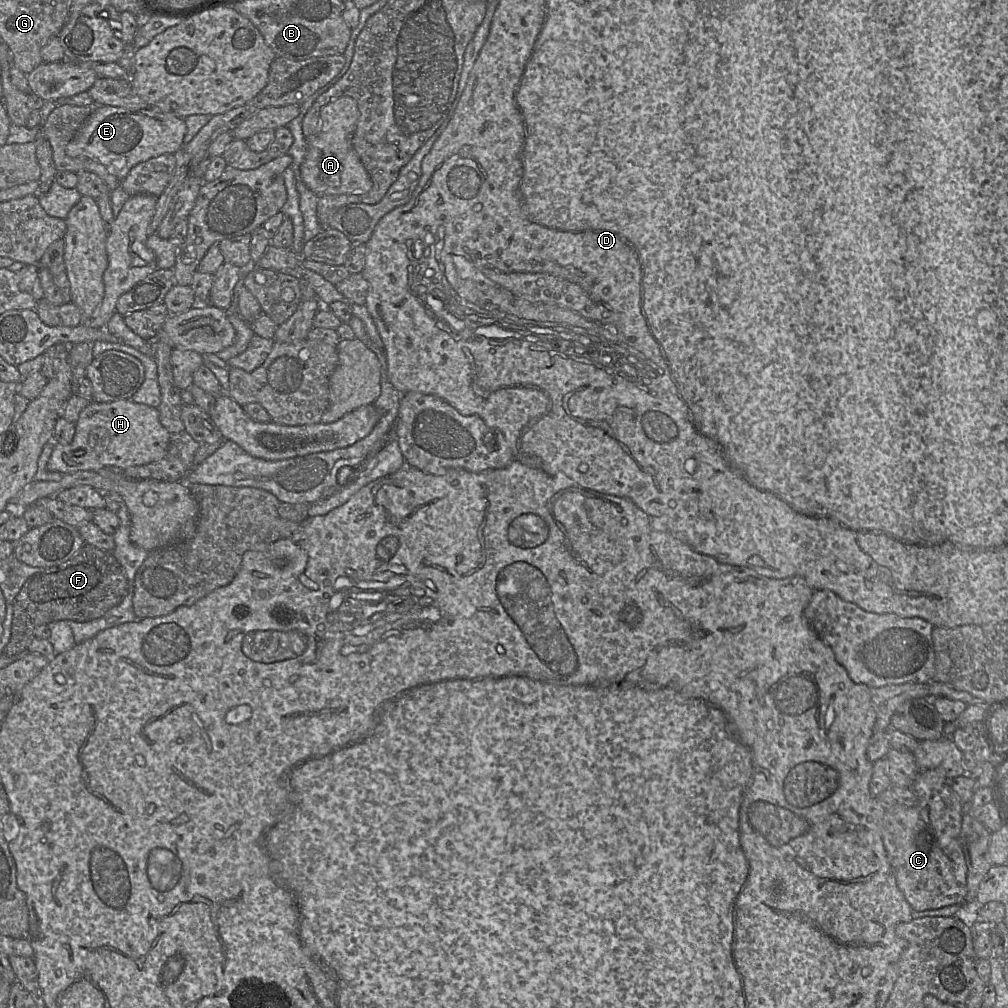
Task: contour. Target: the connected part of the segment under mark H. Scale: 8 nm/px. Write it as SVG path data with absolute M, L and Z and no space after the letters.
M131 399L105 403L91 401L75 423L75 435L71 443L54 443L47 469L64 474L79 470L97 471L110 465L126 469L161 460L168 447L169 433L159 420L157 408Z

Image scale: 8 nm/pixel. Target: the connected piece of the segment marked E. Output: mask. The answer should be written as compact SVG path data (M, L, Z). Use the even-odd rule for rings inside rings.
M95 105L89 118L66 146L70 157L87 157L107 167L119 181L140 162L162 154L174 154L183 145L187 132L184 119L157 109L128 110L123 107Z

